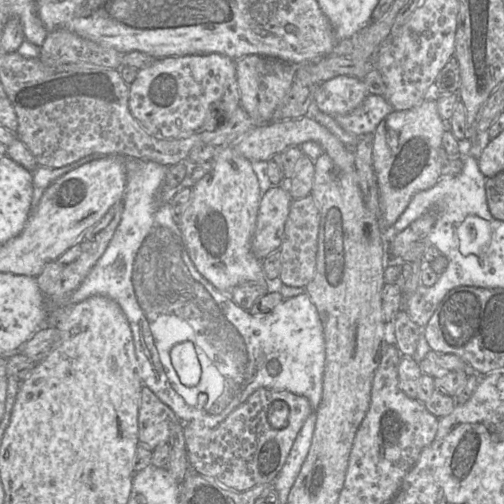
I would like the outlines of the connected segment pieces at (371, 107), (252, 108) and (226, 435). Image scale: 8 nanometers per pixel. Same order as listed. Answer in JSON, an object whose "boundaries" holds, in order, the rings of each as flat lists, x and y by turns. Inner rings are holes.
{"boundaries":[[[369,94,353,111,334,118,346,132,362,137,372,135,379,123,393,110,383,95]],[[246,55,236,61,236,79,240,91,240,105,257,123,267,124,293,85,296,66,260,55]],[[259,388,215,428,205,427,200,422,184,423,185,442,191,471,205,477,212,477,222,486,237,491,274,482,310,411,310,402,304,396,287,390]]]}

